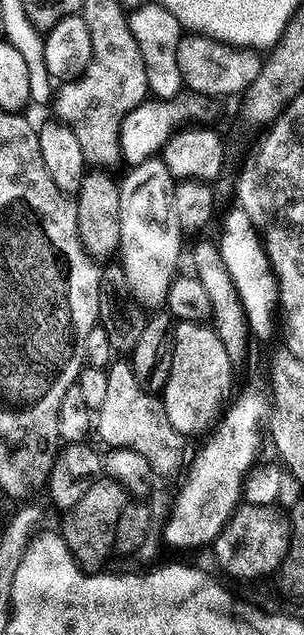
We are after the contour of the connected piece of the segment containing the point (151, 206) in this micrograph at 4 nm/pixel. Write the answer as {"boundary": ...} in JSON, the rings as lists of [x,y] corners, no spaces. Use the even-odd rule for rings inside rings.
{"boundary":[[[162,157],[147,158],[145,162],[132,165],[128,174],[120,181],[120,207],[121,207],[121,238],[119,239],[119,251],[121,266],[125,276],[125,286],[133,300],[142,306],[149,304],[164,305],[167,300],[168,288],[175,277],[177,262],[181,254],[182,229],[171,221],[170,192],[175,182],[168,167],[165,166]]]}

